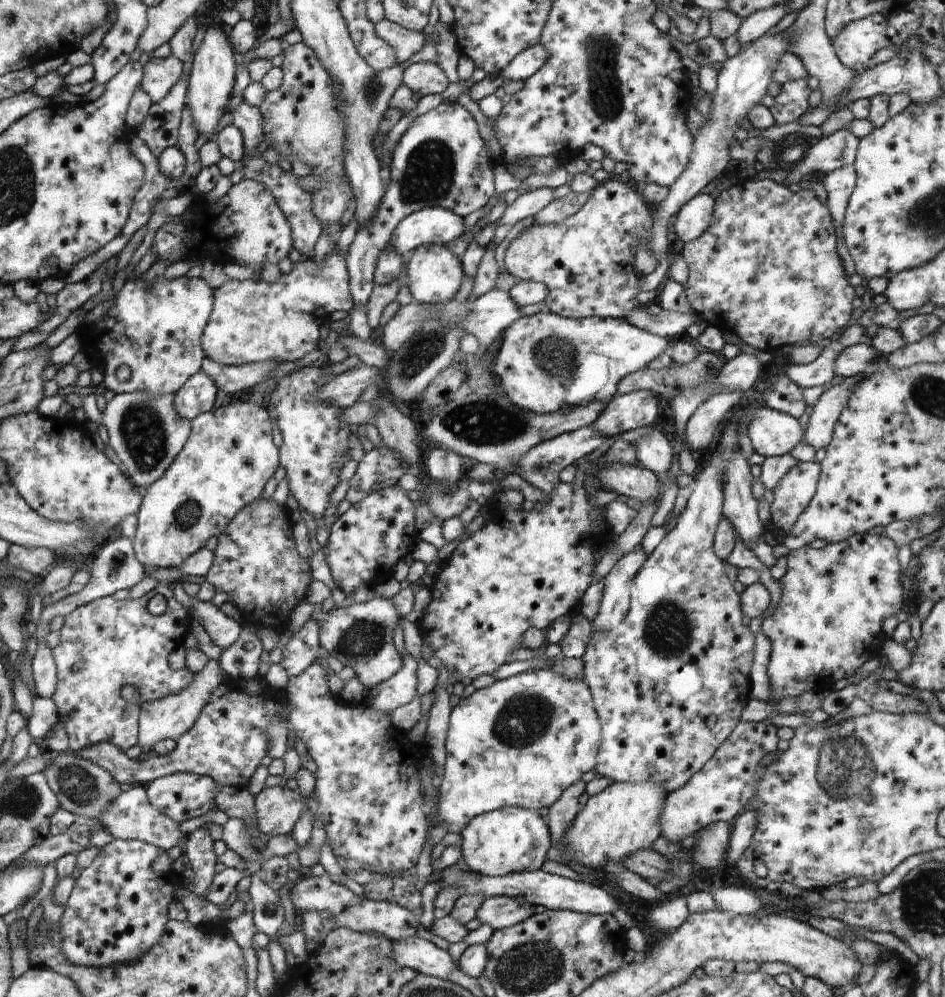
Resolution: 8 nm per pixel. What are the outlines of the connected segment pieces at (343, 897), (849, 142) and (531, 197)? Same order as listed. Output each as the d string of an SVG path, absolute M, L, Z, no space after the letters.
M327 874L302 879L290 888L288 894L298 917L310 912L334 916L340 914L344 907L362 900L348 887L334 883Z
M848 129L833 130L829 136L817 140L802 161L795 163L783 186L799 183L805 174L830 172L854 164L860 139Z
M540 187L527 191L508 205L500 219L494 223L494 237L492 244L498 246L508 231L520 220L524 220L527 216L534 216L540 212L552 199L552 188Z

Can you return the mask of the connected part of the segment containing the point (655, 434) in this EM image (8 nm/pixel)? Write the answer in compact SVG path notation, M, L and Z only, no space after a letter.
M654 429L630 444L634 444L638 462L642 467L651 470L656 476L668 472L676 450L663 433Z

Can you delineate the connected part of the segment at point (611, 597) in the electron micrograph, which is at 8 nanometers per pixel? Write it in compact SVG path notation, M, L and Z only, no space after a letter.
M643 549L624 553L605 576L603 599L598 614L591 622L594 631L609 633L625 618L631 605L634 577L642 568L647 556Z

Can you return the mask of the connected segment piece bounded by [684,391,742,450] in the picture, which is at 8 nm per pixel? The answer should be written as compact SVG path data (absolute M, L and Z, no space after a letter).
M740 391L720 393L699 404L694 414L687 420L685 429L687 442L684 446L690 446L690 450L707 449L712 444L714 434L720 422L726 418L726 414L733 406L740 406L741 397Z

